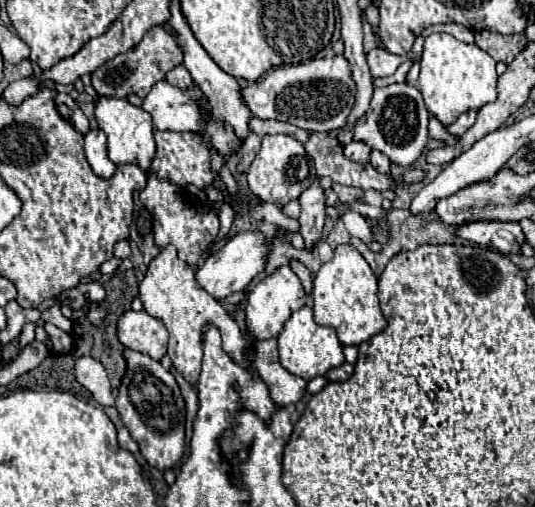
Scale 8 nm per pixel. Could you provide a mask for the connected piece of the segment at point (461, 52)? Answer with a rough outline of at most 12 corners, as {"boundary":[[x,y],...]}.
{"boundary":[[448,33],[424,41],[418,89],[442,125],[496,101],[496,61]]}

